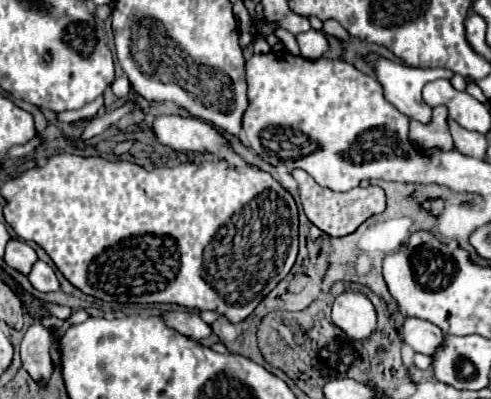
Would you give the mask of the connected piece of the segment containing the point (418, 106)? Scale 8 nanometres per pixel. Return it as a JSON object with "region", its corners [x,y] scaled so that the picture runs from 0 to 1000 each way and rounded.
{"region":[[[760,135],[747,140],[747,155],[764,170],[768,180],[768,201],[776,206],[780,226],[784,226],[784,246],[813,276],[821,281],[825,291],[833,291],[837,301],[849,301],[849,306],[878,306],[880,271],[876,271],[862,246],[857,246],[857,226],[862,216],[874,203],[890,198],[916,198],[925,183],[919,175],[906,175],[906,170],[837,170],[837,165],[821,165],[821,160],[804,160],[796,150],[784,150],[784,145],[768,145]]]}

